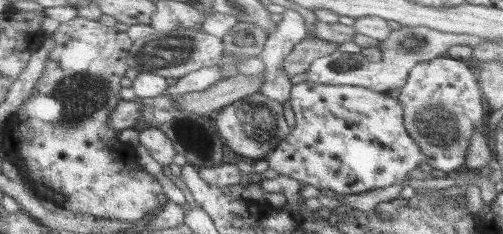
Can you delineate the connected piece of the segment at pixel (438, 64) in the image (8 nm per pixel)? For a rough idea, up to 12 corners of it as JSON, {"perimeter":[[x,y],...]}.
{"perimeter":[[464,60],[419,62],[398,102],[449,173],[464,169],[484,106]]}

